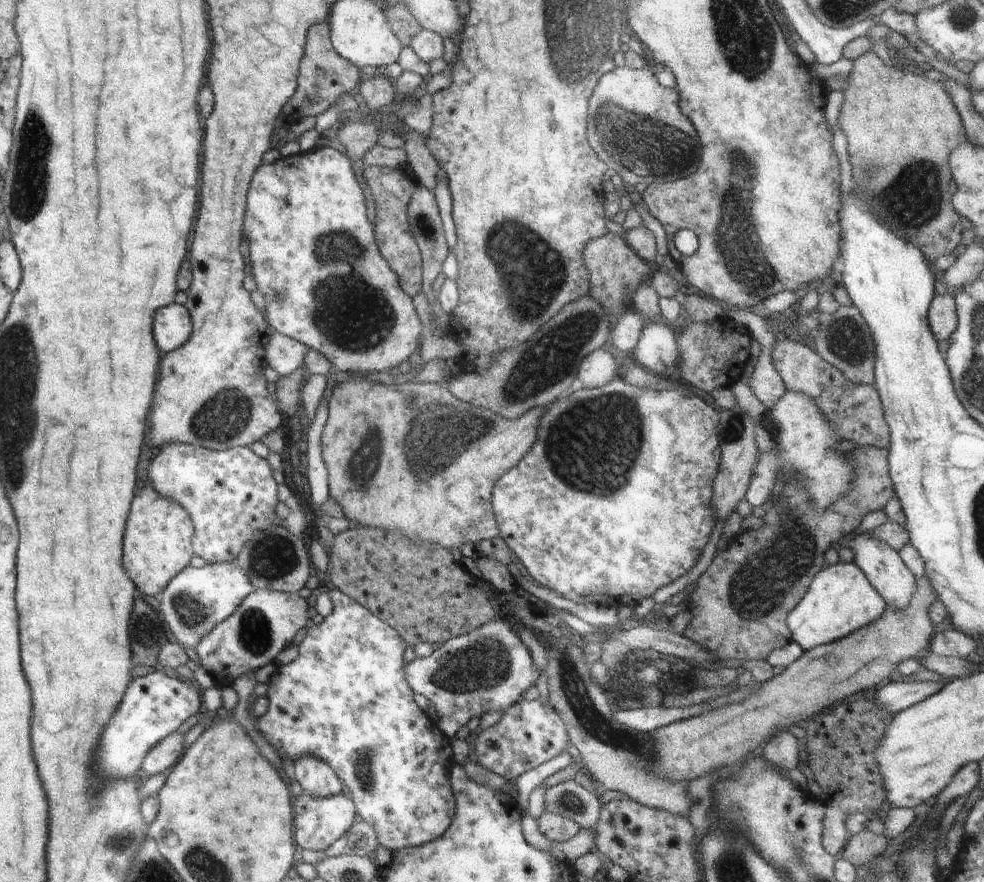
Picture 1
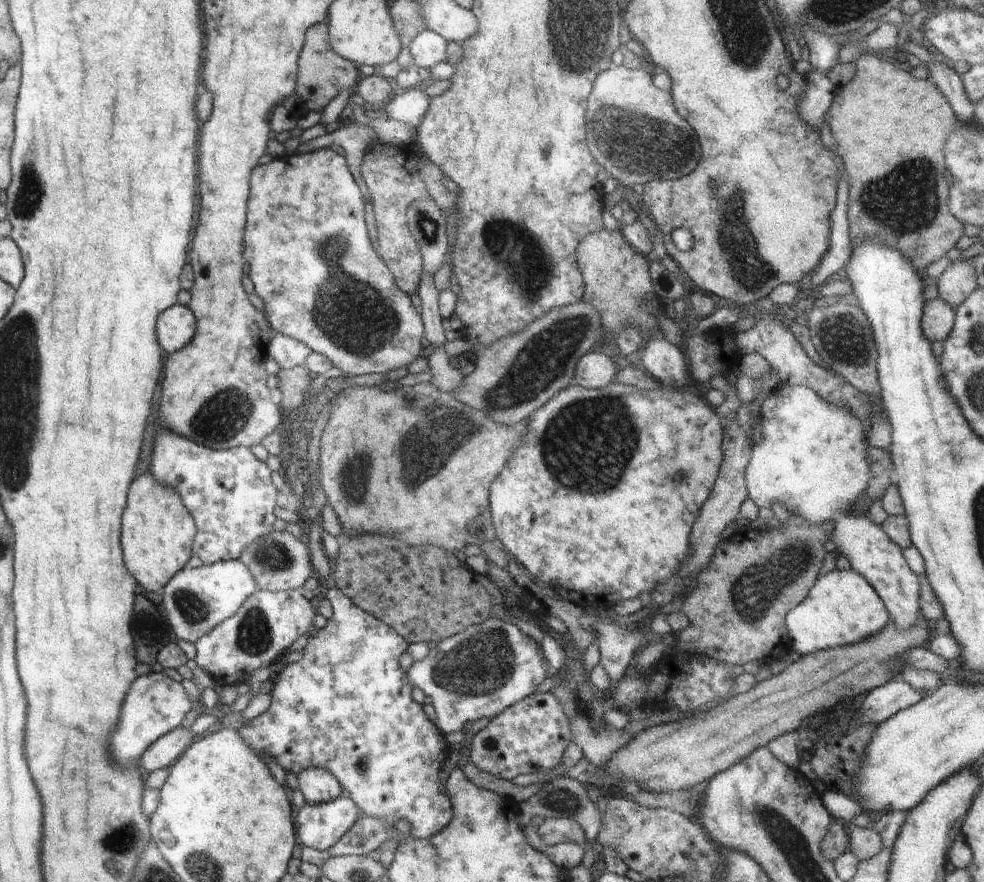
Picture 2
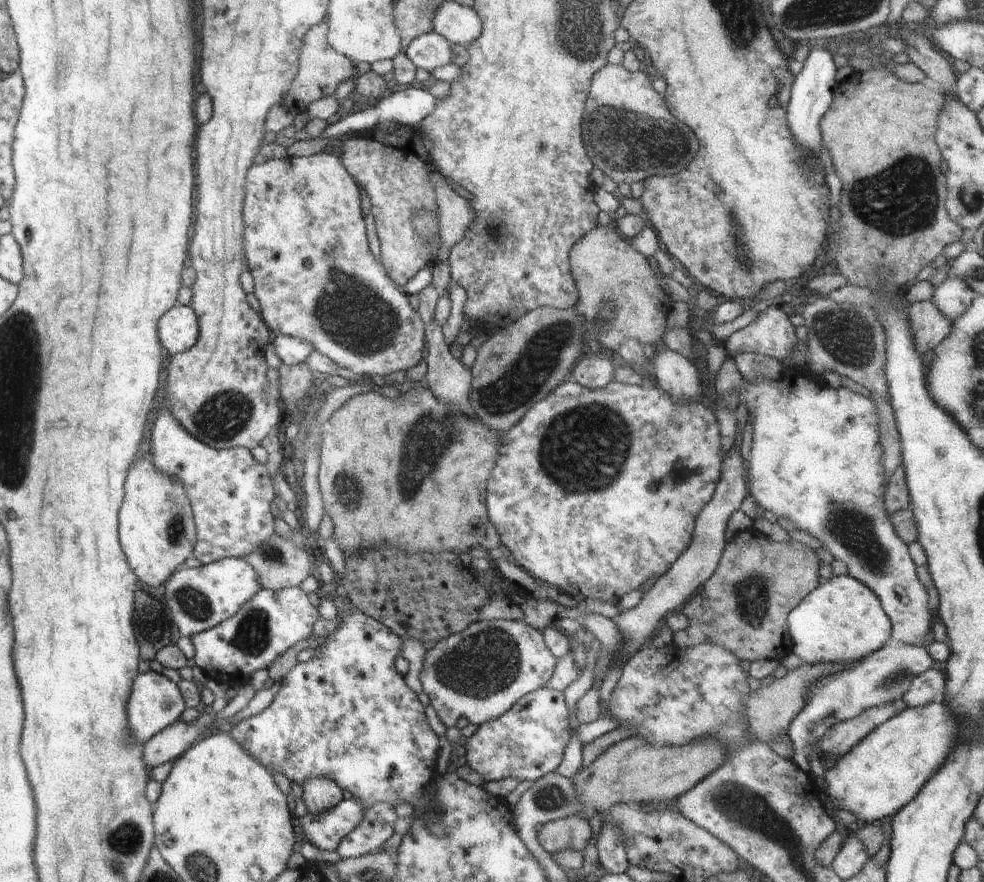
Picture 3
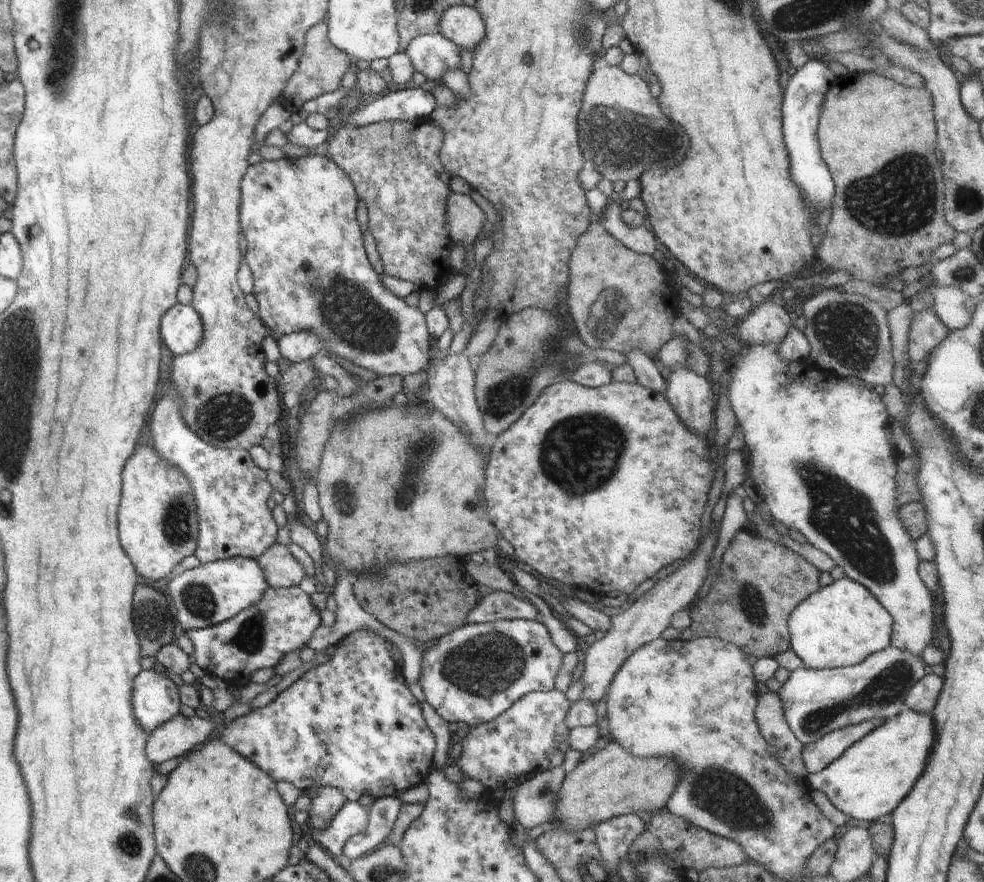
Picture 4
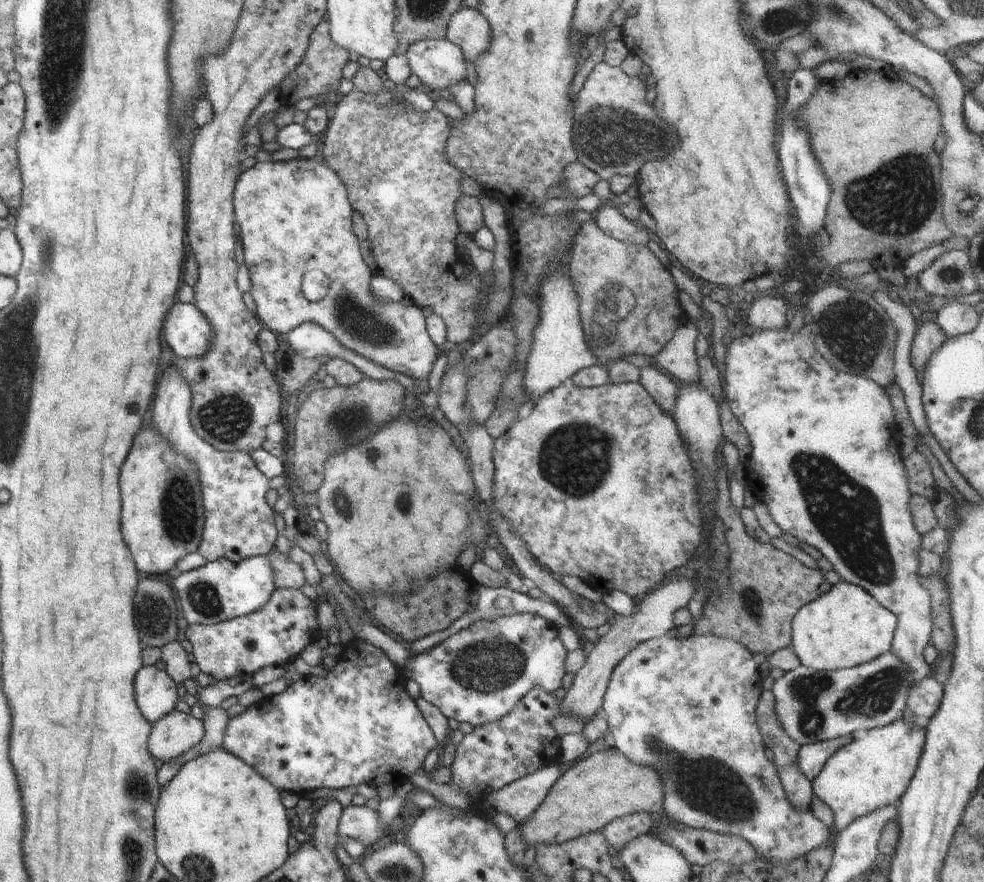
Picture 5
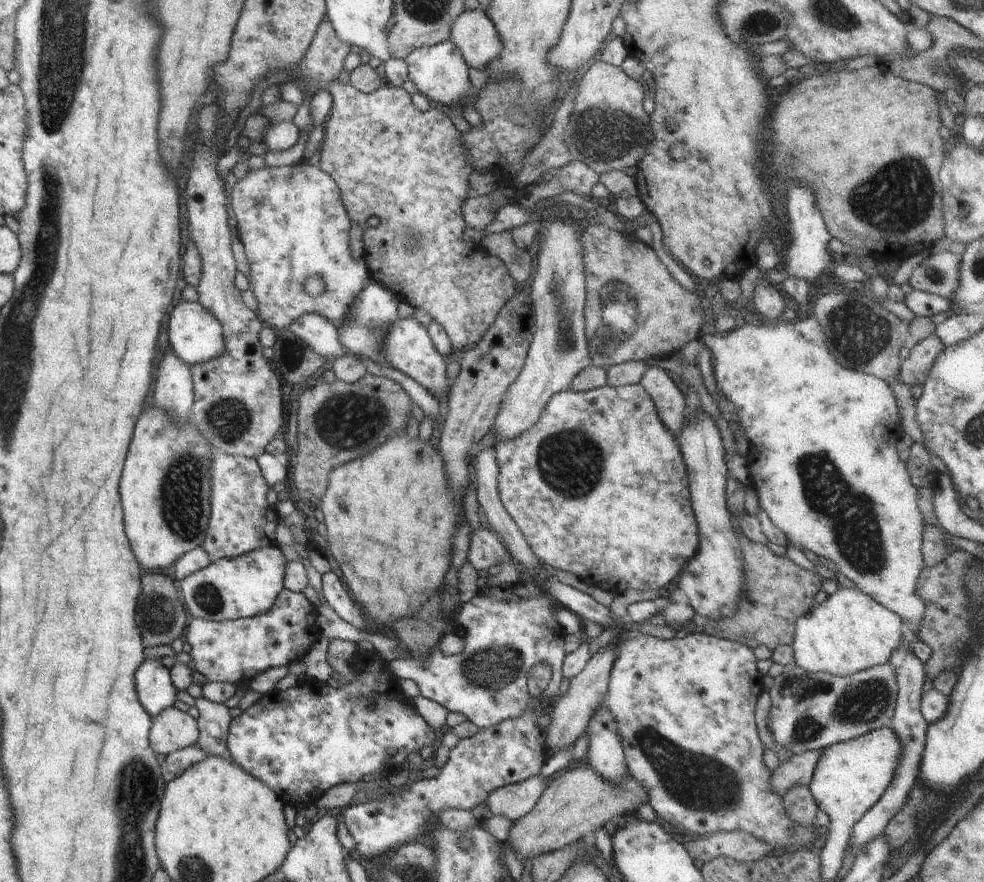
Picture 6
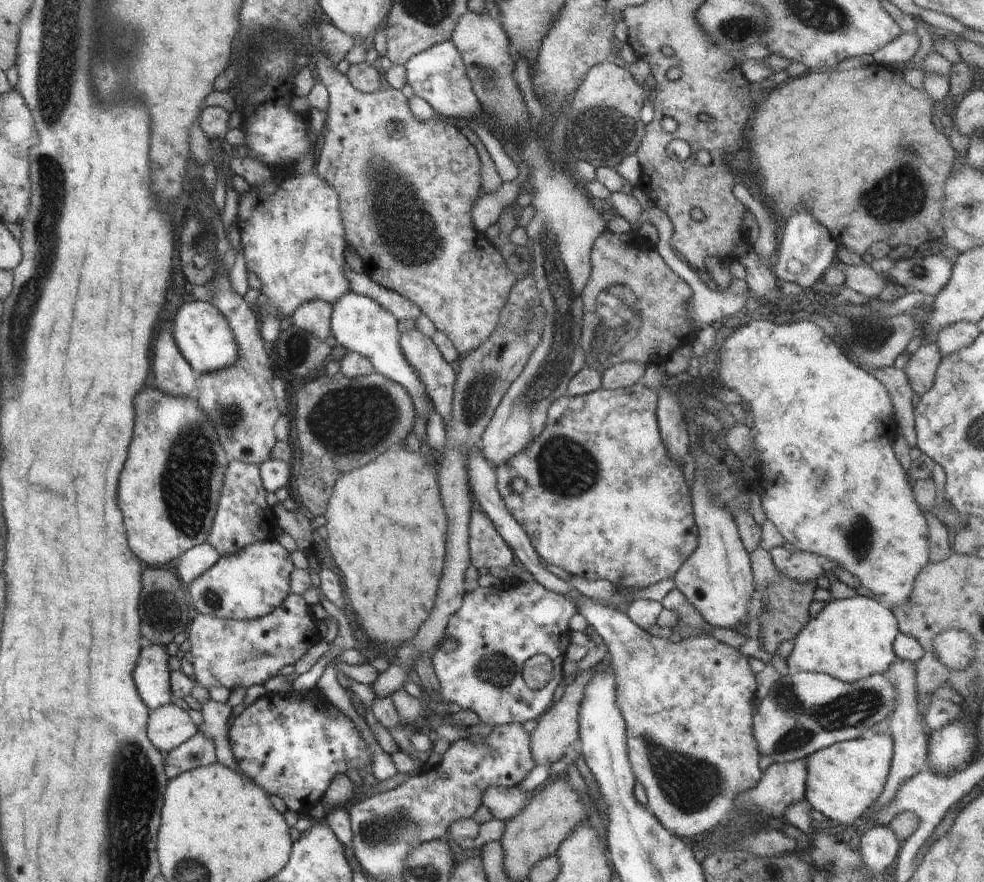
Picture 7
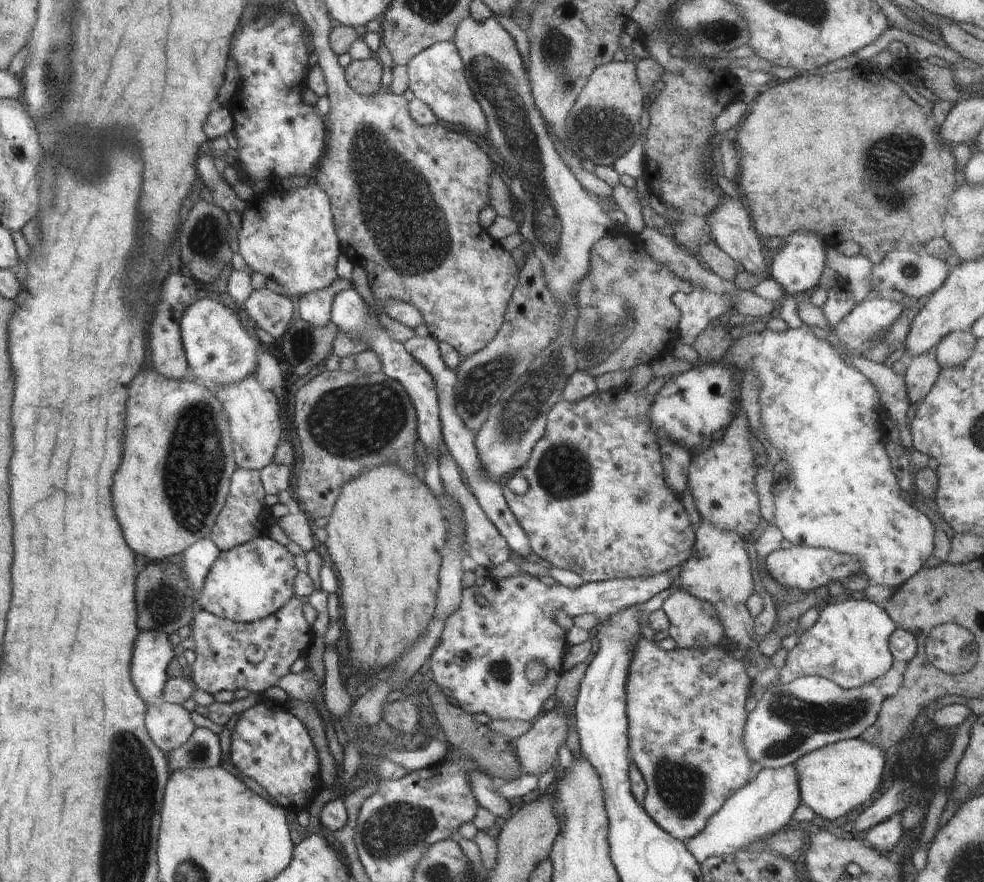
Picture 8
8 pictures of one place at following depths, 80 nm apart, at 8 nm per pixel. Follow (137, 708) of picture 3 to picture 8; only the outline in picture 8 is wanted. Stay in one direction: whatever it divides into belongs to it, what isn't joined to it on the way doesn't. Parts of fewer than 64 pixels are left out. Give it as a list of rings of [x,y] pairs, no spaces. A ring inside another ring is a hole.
[[[150,631],[138,636],[138,652],[134,652],[134,684],[138,684],[138,692],[147,705],[164,694],[168,682],[166,668],[174,657],[167,634]]]

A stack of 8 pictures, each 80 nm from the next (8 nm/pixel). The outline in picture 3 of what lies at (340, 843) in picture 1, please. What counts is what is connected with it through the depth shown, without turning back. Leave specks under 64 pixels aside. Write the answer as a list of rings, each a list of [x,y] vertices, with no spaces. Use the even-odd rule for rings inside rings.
[[[376,803],[366,810],[362,824],[348,835],[337,848],[342,858],[359,857],[376,848],[383,848],[394,834],[394,822],[398,815],[390,803]]]

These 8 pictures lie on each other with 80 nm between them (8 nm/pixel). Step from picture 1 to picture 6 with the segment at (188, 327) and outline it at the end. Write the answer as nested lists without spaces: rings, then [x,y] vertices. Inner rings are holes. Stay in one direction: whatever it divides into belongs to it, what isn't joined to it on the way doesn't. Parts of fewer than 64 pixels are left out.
[[[178,298],[170,314],[168,326],[169,343],[173,351],[190,367],[221,357],[226,350],[224,328],[221,321],[198,301]]]

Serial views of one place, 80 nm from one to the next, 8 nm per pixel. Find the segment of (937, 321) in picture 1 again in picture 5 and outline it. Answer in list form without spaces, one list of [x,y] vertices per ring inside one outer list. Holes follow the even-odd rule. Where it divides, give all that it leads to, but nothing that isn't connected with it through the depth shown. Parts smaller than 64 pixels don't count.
[[[935,322],[922,324],[918,331],[915,331],[911,342],[910,360],[912,366],[918,370],[924,370],[930,355],[944,344],[947,336]]]

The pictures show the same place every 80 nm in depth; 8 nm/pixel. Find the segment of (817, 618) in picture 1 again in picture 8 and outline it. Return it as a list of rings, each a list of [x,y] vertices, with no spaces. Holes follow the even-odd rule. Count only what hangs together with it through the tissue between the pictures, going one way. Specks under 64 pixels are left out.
[[[849,599],[841,602],[826,601],[819,609],[819,618],[804,632],[796,646],[788,651],[785,665],[779,668],[778,680],[768,684],[768,688],[778,683],[789,683],[802,675],[816,675],[831,680],[843,689],[855,689],[868,683],[878,682],[890,670],[894,662],[889,647],[889,638],[896,626],[885,609],[868,599]]]

